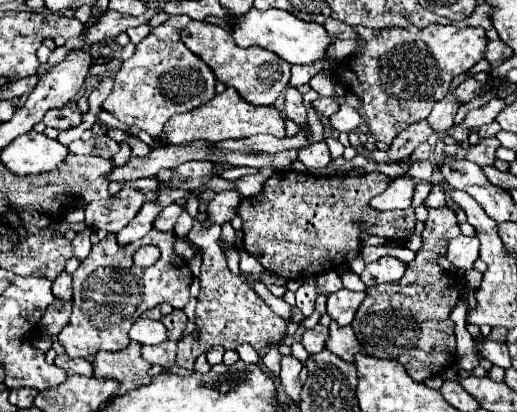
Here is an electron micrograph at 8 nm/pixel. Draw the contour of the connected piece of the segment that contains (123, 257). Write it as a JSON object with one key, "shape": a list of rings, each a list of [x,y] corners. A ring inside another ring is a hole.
{"shape":[[[149,231],[141,241],[119,249],[115,235],[107,235],[95,243],[91,255],[73,273],[73,313],[69,323],[59,333],[59,343],[69,357],[87,357],[97,351],[121,351],[129,345],[129,325],[141,317],[143,311],[167,301],[175,309],[183,309],[189,301],[189,285],[193,281],[189,263],[173,253],[175,233]],[[141,245],[155,245],[161,249],[161,259],[151,267],[137,267],[133,253]]]}

